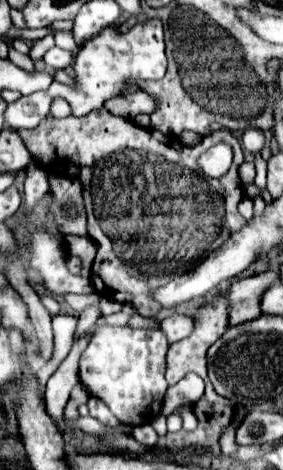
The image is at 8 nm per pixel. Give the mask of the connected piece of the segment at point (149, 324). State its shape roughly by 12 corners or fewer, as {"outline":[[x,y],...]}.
{"outline":[[133,314],[129,326],[133,328],[159,328],[157,318]]}

